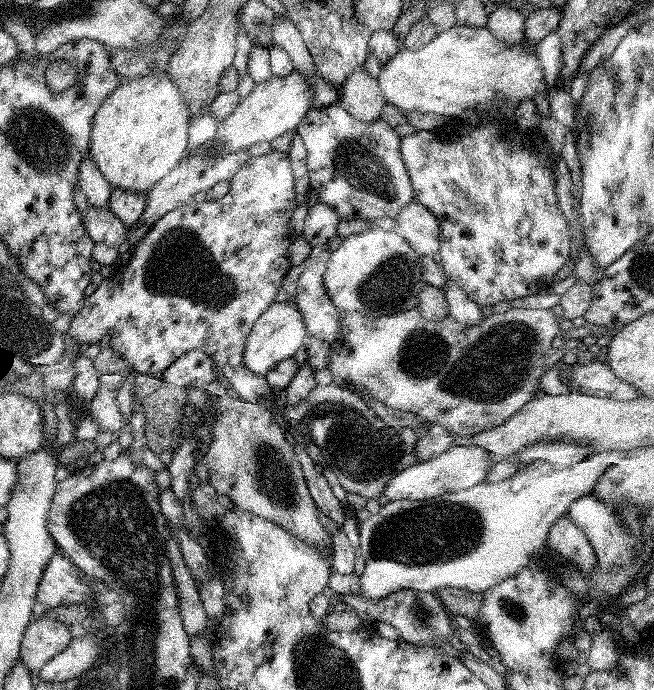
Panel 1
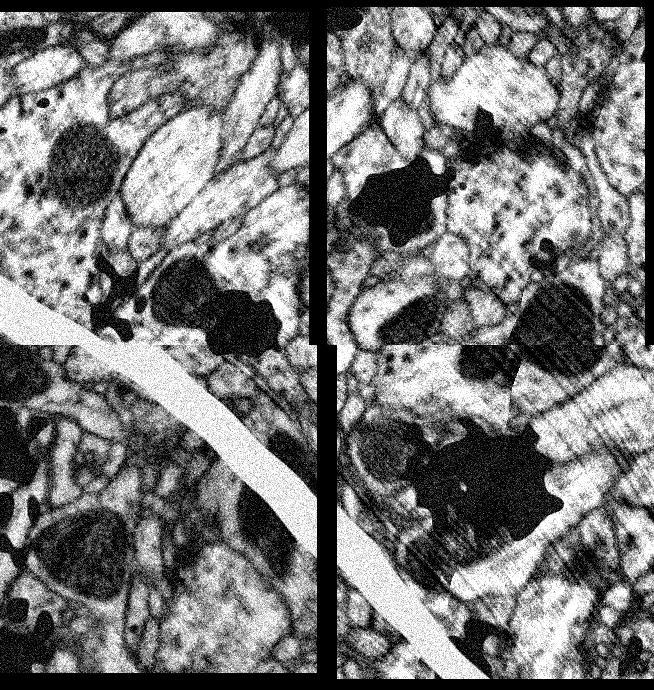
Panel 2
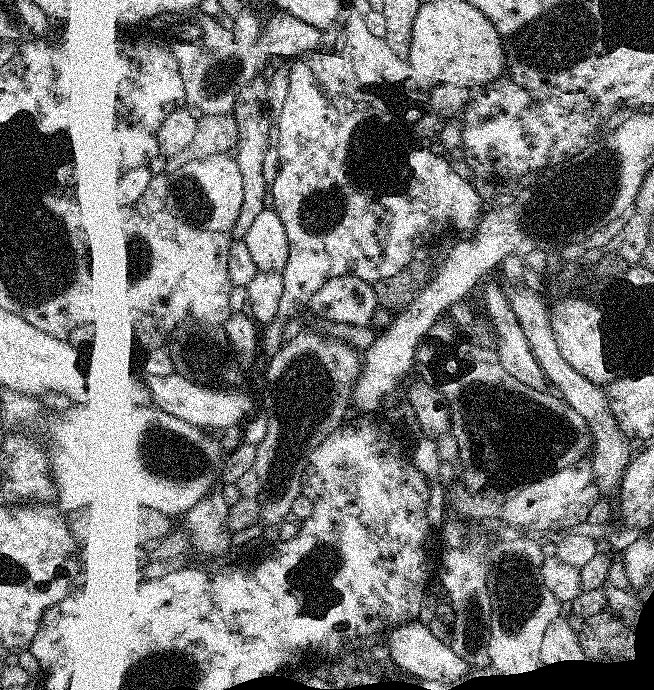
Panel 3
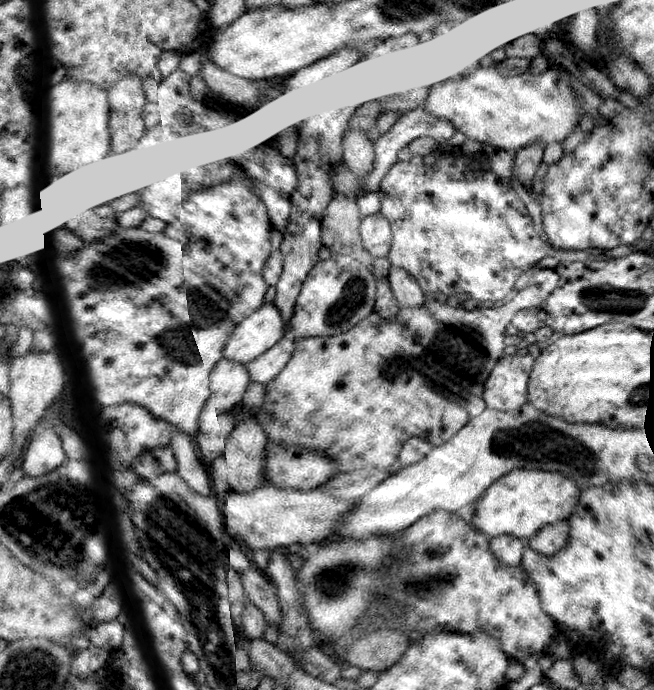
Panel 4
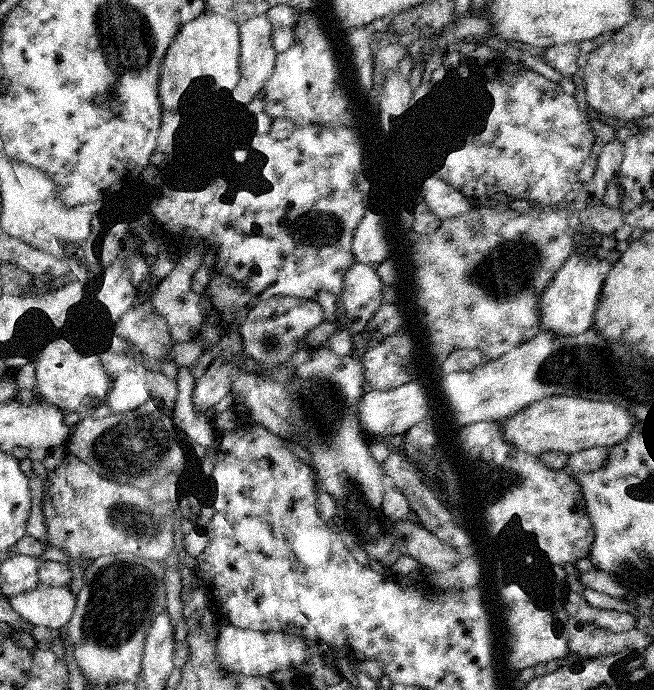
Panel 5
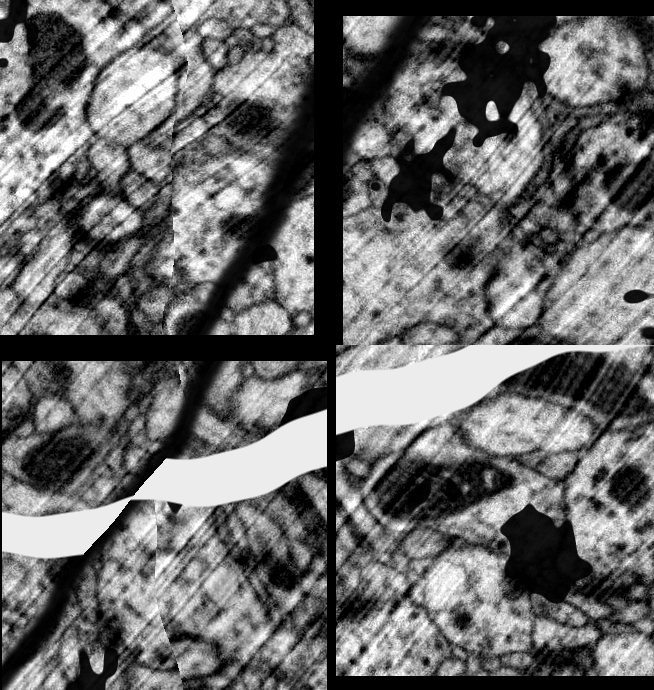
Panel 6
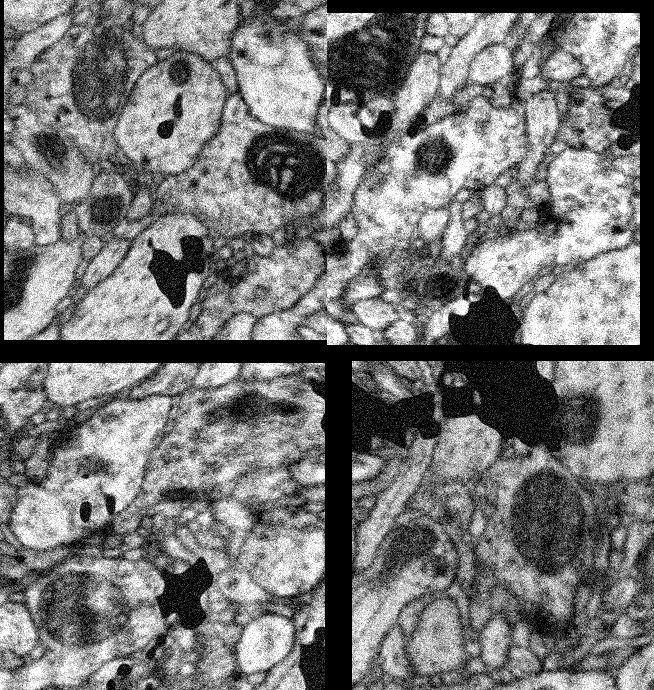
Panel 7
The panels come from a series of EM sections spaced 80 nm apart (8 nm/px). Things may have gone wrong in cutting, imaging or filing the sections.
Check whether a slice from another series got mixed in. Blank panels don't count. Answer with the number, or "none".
7

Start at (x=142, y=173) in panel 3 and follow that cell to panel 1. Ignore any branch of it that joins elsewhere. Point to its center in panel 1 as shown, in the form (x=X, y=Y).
(x=462, y=309)

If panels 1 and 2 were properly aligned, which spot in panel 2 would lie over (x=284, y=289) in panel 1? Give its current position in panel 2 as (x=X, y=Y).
(x=299, y=327)

